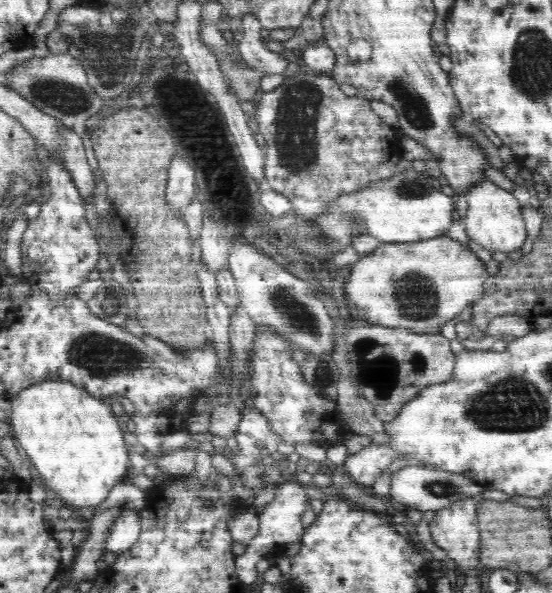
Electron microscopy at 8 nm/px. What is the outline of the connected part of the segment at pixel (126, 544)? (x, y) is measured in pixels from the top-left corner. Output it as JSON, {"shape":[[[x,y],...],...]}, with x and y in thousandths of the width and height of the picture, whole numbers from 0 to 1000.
{"shape":[[[223,858],[214,875],[207,875],[190,917],[192,931],[217,934],[237,926],[255,899],[254,875],[263,870],[257,860]]]}

